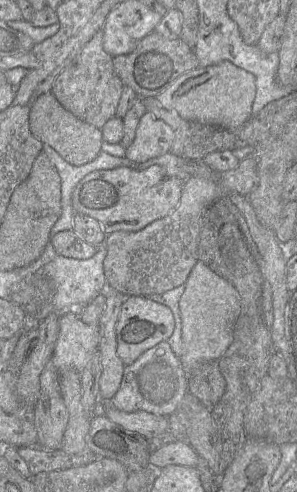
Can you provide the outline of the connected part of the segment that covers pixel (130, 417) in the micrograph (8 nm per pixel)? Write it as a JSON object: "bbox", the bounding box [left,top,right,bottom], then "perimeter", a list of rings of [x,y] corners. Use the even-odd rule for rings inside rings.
{"bbox":[104,400,168,439],"perimeter":[[[104,400],[104,415],[124,429],[137,432],[147,439],[152,439],[168,429],[168,416],[155,415],[146,411],[125,412],[112,405],[111,400]]]}

